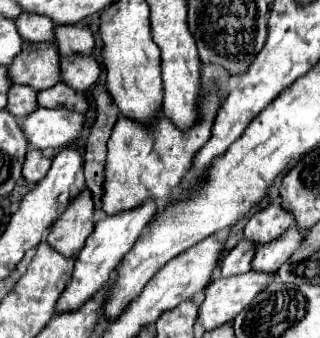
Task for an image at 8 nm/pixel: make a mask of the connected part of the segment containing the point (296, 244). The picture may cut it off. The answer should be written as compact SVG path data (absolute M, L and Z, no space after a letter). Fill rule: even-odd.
M292 226L280 240L274 240L272 244L260 246L252 258L252 270L266 272L266 274L278 272L280 264L284 264L284 260L288 260L288 256L296 248L300 248L302 238L304 238L304 232L300 232L298 228Z

